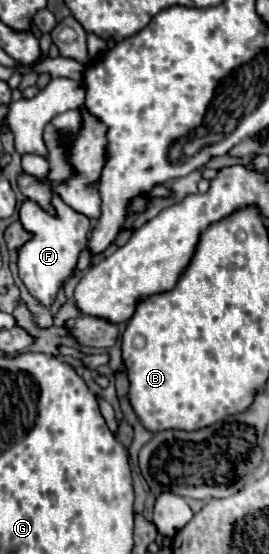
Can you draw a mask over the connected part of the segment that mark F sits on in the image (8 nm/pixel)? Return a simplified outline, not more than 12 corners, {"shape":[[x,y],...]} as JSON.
{"shape":[[53,198],[19,210],[35,238],[19,250],[19,278],[53,306],[87,244],[89,218]]}

